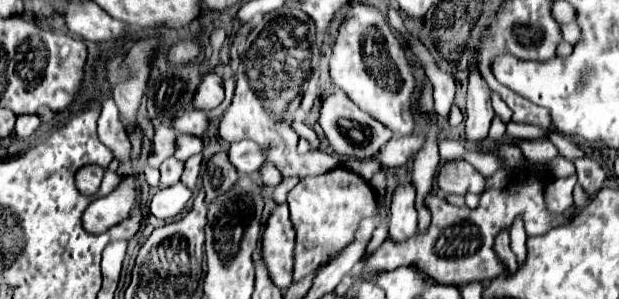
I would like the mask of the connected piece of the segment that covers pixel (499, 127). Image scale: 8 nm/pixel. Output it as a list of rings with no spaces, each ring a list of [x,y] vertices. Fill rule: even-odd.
[[[495,115],[495,117],[493,117],[493,123],[491,123],[491,129],[489,129],[489,137],[491,137],[493,141],[501,141],[503,135],[505,135],[505,123],[501,121],[499,115]]]

